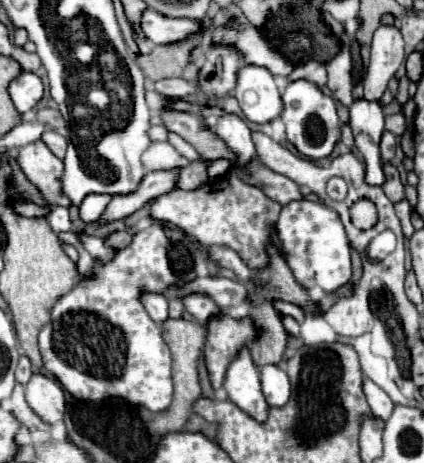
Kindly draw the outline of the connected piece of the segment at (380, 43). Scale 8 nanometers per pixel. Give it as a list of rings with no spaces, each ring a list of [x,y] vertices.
[[[380,26],[374,32],[370,64],[364,78],[364,98],[378,102],[396,70],[404,62],[404,40],[394,26]]]

